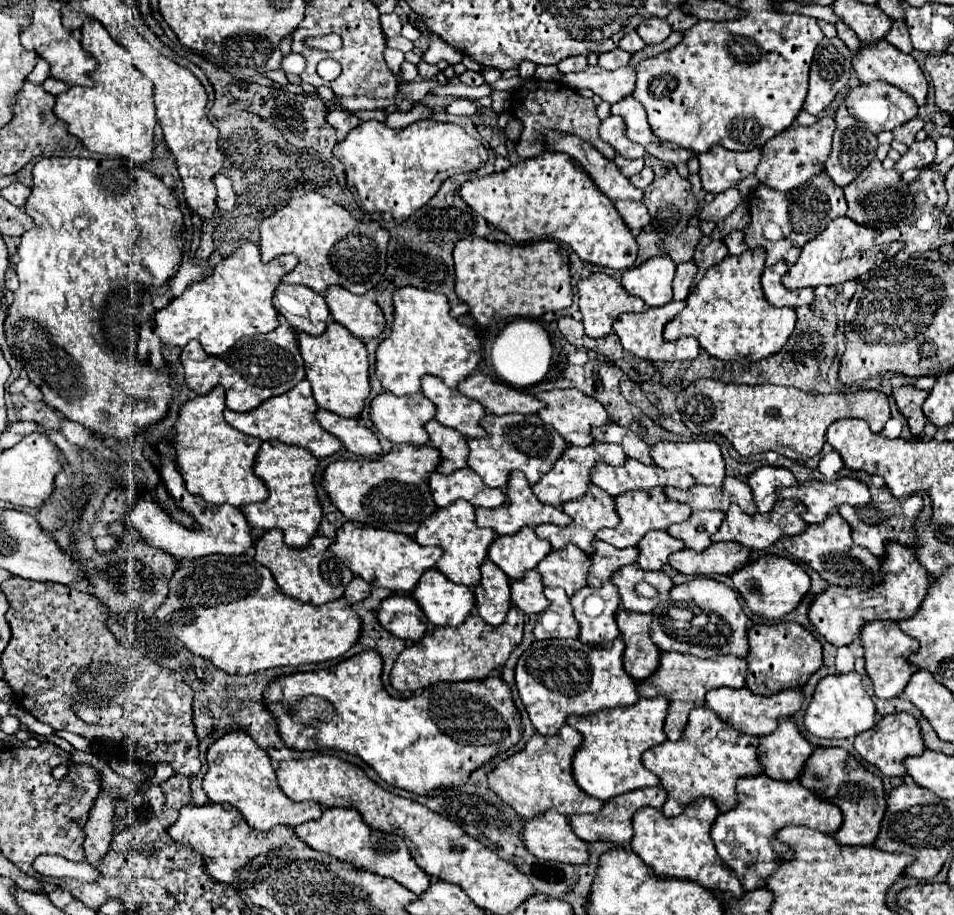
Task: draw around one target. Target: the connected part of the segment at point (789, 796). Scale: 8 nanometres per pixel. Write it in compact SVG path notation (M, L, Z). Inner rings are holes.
M764 773L752 777L740 777L736 783L738 803L726 813L720 813L712 825L712 841L722 861L736 871L744 891L764 887L770 871L792 853L788 847L776 841L776 831L784 825L804 825L822 833L836 833L842 825L842 813L836 805L818 799L812 791L798 781L776 781ZM754 865L754 879L746 879L748 869Z

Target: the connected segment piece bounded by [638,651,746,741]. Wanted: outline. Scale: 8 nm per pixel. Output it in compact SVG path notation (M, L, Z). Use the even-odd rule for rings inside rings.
M662 651L658 669L648 679L638 683L638 693L646 695L646 697L652 697L652 695L666 695L668 697L670 709L668 709L668 717L666 717L666 723L664 723L664 733L670 741L676 741L676 739L680 739L680 735L686 727L690 709L696 709L696 707L704 705L706 691L716 689L716 687L740 689L740 687L744 687L744 675L746 675L746 663L740 657L700 659L700 657L690 655L690 653Z

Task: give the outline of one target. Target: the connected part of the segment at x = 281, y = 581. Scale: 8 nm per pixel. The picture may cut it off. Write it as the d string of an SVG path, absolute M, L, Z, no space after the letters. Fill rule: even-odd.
M270 529L258 539L254 559L272 571L272 575L284 595L294 597L302 603L324 605L328 601L340 599L344 595L346 585L354 577L352 571L340 559L336 559L336 555L332 555L328 551L330 543L332 543L332 539L316 535L314 539L310 539L310 543L304 549L296 551L296 549L290 549L284 545L280 529Z

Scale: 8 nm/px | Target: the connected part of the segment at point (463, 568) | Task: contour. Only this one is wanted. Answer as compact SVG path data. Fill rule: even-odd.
M456 501L448 507L434 511L416 531L414 541L418 545L438 545L442 547L442 557L438 561L438 571L444 573L450 581L474 587L480 581L480 563L486 559L490 543L496 539L496 531L480 529L474 523L474 507L464 501Z

